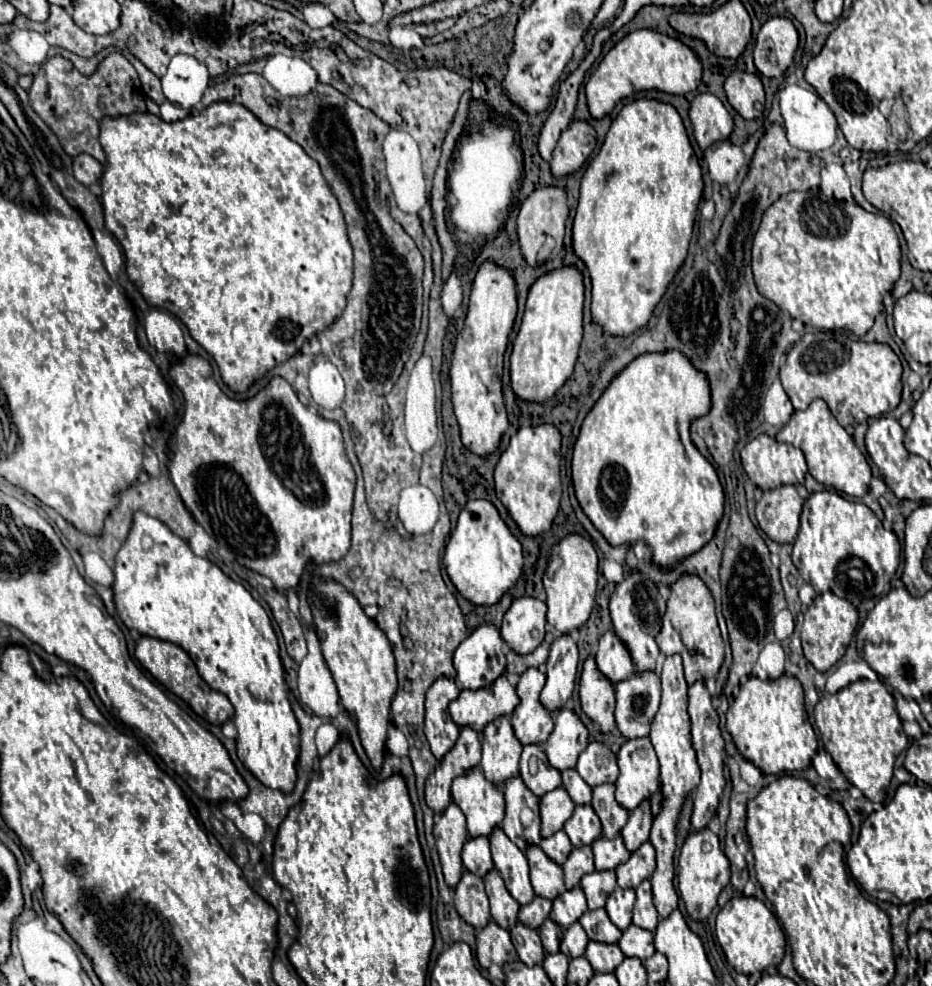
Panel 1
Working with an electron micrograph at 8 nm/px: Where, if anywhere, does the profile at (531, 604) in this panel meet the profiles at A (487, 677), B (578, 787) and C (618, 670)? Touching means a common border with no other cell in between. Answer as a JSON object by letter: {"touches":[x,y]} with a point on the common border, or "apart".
{"A":{"touches":[502,638]},"B":"apart","C":"apart"}

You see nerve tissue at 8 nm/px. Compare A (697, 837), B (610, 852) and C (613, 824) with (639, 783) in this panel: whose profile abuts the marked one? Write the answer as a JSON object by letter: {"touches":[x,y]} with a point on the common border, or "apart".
{"A":"apart","B":"apart","C":{"touches":[617,799]}}

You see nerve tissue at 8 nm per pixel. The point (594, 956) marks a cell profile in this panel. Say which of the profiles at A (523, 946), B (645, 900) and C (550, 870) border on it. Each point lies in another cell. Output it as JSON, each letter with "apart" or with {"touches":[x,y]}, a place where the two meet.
{"A":"apart","B":"apart","C":"apart"}

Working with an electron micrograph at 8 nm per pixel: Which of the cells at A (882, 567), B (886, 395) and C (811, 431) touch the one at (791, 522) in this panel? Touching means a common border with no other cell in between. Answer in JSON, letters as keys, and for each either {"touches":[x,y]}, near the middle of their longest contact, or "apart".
{"A":{"touches":[799,522]},"B":"apart","C":"apart"}

